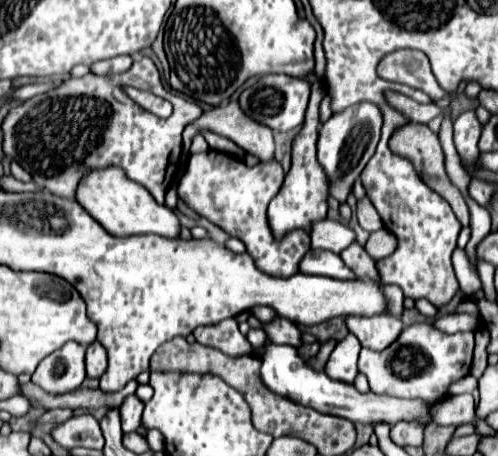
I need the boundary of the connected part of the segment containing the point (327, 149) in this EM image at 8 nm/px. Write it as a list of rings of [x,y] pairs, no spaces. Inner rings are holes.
[[[361,102],[339,114],[333,114],[321,126],[317,140],[317,158],[329,180],[329,194],[339,202],[347,200],[355,180],[359,178],[369,158],[373,156],[379,142],[379,132],[381,132],[381,112],[379,108],[373,108],[373,104],[369,102]]]

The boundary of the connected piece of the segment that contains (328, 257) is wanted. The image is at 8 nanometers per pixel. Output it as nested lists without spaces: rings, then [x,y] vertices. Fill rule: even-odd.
[[[309,250],[307,256],[303,256],[303,262],[299,264],[299,270],[303,274],[317,274],[317,276],[329,276],[339,280],[355,280],[355,272],[345,266],[339,254],[327,252],[327,250]]]

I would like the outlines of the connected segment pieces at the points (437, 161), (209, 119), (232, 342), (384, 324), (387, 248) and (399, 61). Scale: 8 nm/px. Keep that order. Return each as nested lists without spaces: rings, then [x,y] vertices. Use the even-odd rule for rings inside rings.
[[[409,122],[409,124],[401,126],[401,128],[397,128],[397,130],[393,132],[391,140],[389,140],[389,148],[391,148],[395,154],[405,156],[407,160],[411,160],[411,162],[415,164],[417,172],[423,176],[423,180],[425,180],[431,188],[435,188],[435,192],[439,192],[439,196],[443,196],[443,198],[451,204],[451,208],[453,208],[457,220],[459,220],[463,226],[469,226],[469,208],[467,208],[467,202],[465,202],[463,194],[459,192],[459,188],[449,180],[449,176],[447,176],[447,172],[445,172],[445,156],[443,156],[443,150],[441,150],[439,136],[437,136],[427,124]]]
[[[229,102],[227,106],[217,106],[209,112],[205,112],[199,120],[191,122],[183,130],[183,146],[185,150],[191,144],[191,138],[199,134],[199,130],[213,130],[229,140],[233,140],[239,148],[245,152],[257,156],[261,162],[273,162],[275,160],[275,140],[273,130],[251,120],[245,116],[237,102]]]
[[[235,318],[223,320],[223,322],[213,324],[213,326],[199,326],[199,328],[195,328],[193,336],[199,344],[219,348],[221,352],[227,352],[231,356],[251,352],[249,340],[239,332],[239,324]]]
[[[387,312],[375,316],[347,316],[345,324],[349,332],[359,338],[361,346],[371,350],[383,350],[403,330],[401,320]]]
[[[381,228],[381,230],[377,230],[369,236],[369,240],[365,244],[365,250],[373,260],[385,258],[395,250],[395,236],[391,236],[391,232]]]
[[[395,50],[387,54],[377,68],[381,78],[387,78],[391,82],[401,82],[411,88],[423,90],[431,96],[433,102],[447,96],[447,92],[437,84],[429,60],[419,50]]]

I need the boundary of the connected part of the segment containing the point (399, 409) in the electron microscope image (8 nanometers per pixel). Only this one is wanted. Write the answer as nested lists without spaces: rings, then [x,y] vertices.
[[[271,344],[267,346],[267,354],[263,358],[261,370],[259,370],[261,382],[275,394],[285,396],[297,404],[315,408],[317,412],[347,418],[351,422],[363,422],[363,424],[375,424],[375,422],[389,422],[395,424],[399,420],[419,420],[429,422],[429,404],[421,404],[421,400],[399,400],[379,394],[361,394],[353,384],[331,380],[325,370],[315,370],[307,358],[303,358],[297,348],[291,346],[279,346]]]

